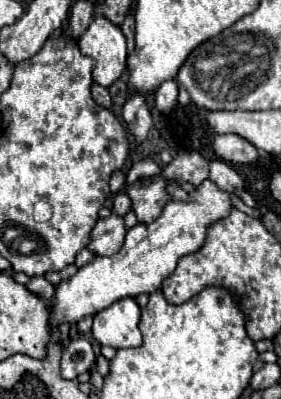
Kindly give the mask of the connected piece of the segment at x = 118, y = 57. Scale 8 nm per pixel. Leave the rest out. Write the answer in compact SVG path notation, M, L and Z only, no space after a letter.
M97 17L79 37L77 45L83 55L95 61L93 81L101 87L109 87L123 75L127 45L121 27L115 27L105 17Z

